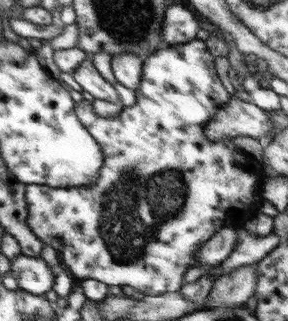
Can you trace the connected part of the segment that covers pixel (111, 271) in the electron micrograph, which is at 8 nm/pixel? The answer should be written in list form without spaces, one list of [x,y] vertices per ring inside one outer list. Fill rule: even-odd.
[[[197,38],[182,44],[166,45],[145,57],[143,77],[137,92],[138,100],[135,105],[131,107],[123,106],[121,114],[108,118],[99,117],[88,100],[81,100],[76,104],[75,112],[81,123],[92,133],[92,136],[96,138],[97,143],[103,150],[105,165],[101,169],[101,177],[95,180],[95,185],[87,187],[49,189],[45,185],[29,184],[27,187],[27,201],[30,209],[30,220],[27,220],[27,224],[41,241],[52,245],[58,251],[64,269],[69,271],[78,282],[86,279],[98,279],[107,283],[107,285],[134,287],[145,296],[159,296],[169,292],[179,292],[179,289],[185,283],[183,275],[191,267],[198,265],[200,261],[198,261],[196,253],[202,248],[205,241],[209,240],[209,237],[219,232],[221,228],[240,227],[245,219],[251,218],[253,207],[259,205],[259,175],[249,173],[247,167],[243,167],[241,163],[237,163],[237,159],[233,159],[237,149],[233,147],[232,137],[227,136],[213,141],[206,136],[206,123],[230,99],[229,93],[221,87],[221,83],[215,75],[213,59],[211,59],[211,53],[208,52],[207,45],[205,45],[205,40]]]

